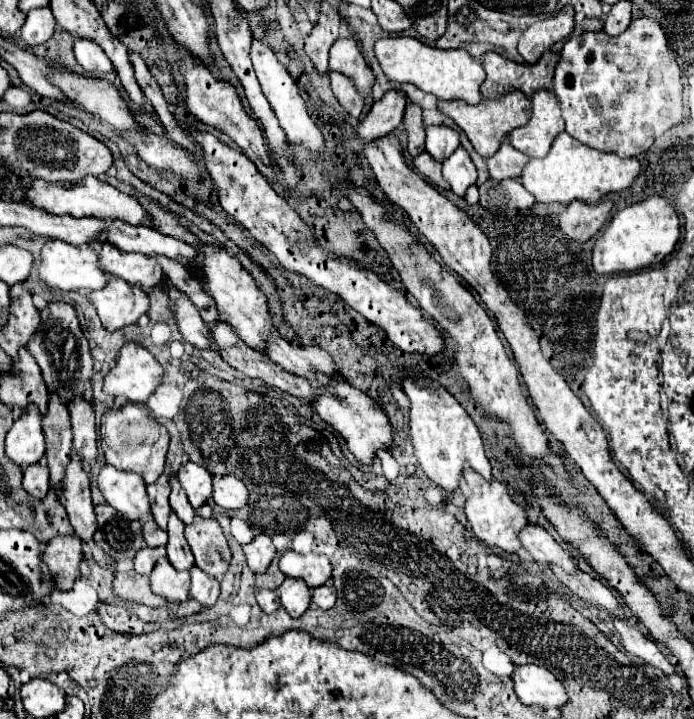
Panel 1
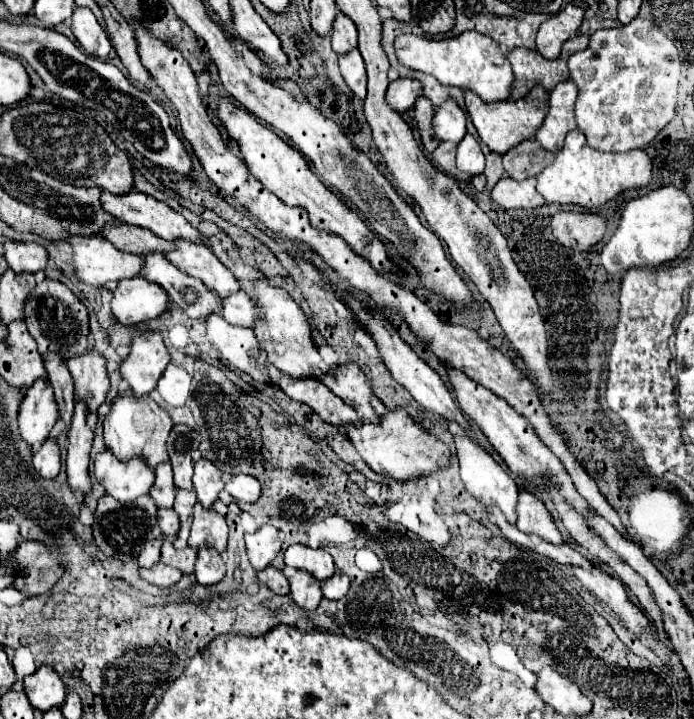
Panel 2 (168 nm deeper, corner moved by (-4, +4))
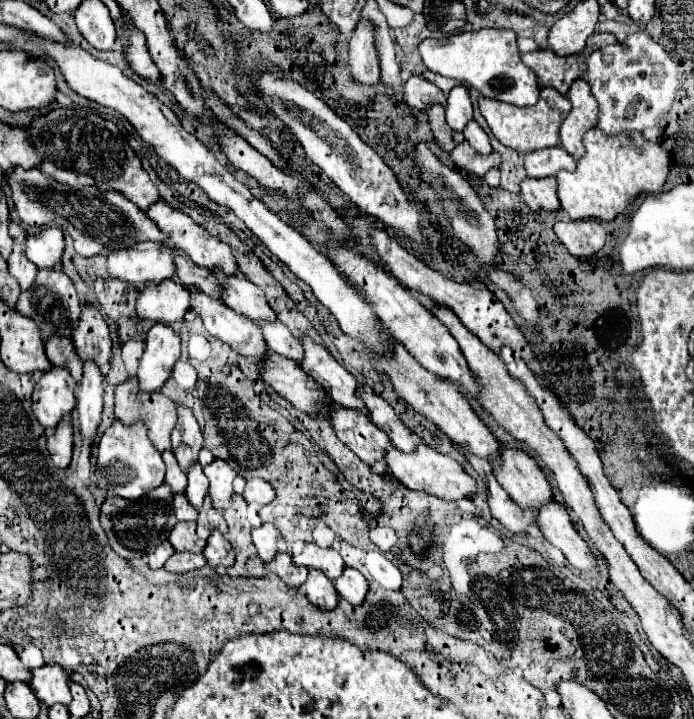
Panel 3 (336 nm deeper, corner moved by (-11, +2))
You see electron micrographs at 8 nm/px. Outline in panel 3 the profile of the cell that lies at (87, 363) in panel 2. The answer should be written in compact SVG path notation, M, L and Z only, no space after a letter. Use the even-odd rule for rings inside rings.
M84 307L80 315L80 323L76 325L76 331L72 335L72 341L80 361L96 363L102 375L106 377L112 361L112 343L110 343L108 325L96 309Z

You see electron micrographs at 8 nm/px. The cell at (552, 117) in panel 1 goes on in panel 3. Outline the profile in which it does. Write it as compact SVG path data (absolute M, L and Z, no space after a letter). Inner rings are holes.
M576 79L568 91L572 109L560 125L560 145L576 161L584 155L582 135L596 125L596 99L584 79Z

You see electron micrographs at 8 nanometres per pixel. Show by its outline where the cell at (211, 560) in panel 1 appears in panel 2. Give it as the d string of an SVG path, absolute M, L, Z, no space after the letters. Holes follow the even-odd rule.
M199 503L195 505L193 527L189 535L191 547L215 547L219 553L227 547L227 523L225 519L213 511L203 509Z

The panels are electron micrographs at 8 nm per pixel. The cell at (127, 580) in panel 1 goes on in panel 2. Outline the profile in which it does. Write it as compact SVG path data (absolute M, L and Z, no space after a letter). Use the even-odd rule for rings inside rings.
M157 563L149 569L141 569L141 577L159 585L159 587L163 587L163 589L169 589L171 585L175 585L183 577L183 573L179 569L169 569L167 565Z

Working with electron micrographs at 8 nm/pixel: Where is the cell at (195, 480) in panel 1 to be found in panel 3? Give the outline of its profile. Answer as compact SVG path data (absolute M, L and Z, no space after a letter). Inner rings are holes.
M214 459L210 465L204 467L204 475L210 481L208 495L212 499L212 505L216 509L226 509L232 497L232 481L236 473L222 459Z

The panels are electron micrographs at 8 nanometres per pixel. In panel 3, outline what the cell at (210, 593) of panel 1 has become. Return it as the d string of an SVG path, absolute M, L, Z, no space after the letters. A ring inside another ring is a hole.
M212 531L212 535L208 537L204 557L212 571L224 571L226 567L234 565L232 545L228 543L228 539L224 535L220 535L220 531Z

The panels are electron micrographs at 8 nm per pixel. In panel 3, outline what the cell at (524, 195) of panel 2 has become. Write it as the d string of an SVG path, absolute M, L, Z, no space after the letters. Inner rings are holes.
M526 177L520 183L520 199L532 209L544 209L544 211L558 211L560 201L556 199L556 179L530 179Z

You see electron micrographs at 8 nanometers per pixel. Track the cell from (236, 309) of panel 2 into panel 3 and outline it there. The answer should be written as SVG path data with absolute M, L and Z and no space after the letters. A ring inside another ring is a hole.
M264 321L264 323L258 323L262 333L264 333L264 341L266 341L266 347L274 353L280 353L288 359L296 359L298 363L302 361L302 355L304 355L304 349L300 347L300 341L288 331L288 327L284 327L284 323L280 321Z

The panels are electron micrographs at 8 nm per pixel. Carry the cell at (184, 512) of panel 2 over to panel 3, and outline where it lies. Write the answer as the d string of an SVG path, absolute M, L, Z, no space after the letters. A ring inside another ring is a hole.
M196 463L196 467L188 471L188 487L186 487L186 497L196 511L200 511L206 493L208 493L208 479L204 479L202 467L200 463Z

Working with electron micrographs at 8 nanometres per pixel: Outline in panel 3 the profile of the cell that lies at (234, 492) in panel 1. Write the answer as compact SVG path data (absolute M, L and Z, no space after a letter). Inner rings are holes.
M253 480L247 482L246 487L242 493L242 496L246 502L252 501L248 504L248 510L256 510L259 506L265 506L271 503L275 497L276 492L274 487L265 484L255 484Z

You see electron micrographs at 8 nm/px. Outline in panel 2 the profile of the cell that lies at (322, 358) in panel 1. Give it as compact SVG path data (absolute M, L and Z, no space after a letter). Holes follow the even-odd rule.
M355 363L341 365L331 375L321 375L319 379L337 397L341 397L347 405L351 405L359 413L361 419L365 419L369 423L379 423L381 421L381 415L377 413L377 409L373 405L373 399L375 399L373 387L367 381L365 373Z

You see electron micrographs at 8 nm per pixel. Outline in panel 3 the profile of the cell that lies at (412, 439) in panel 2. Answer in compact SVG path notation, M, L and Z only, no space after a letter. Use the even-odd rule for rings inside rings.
M418 445L412 453L404 453L396 447L390 447L384 455L384 461L388 465L388 473L400 481L408 489L426 491L430 495L436 495L444 501L458 501L466 499L476 491L476 481L462 469L458 461L454 461L450 455L440 453L436 447L430 445Z

